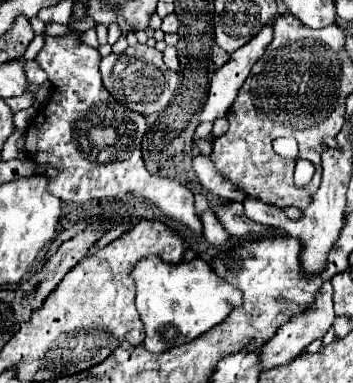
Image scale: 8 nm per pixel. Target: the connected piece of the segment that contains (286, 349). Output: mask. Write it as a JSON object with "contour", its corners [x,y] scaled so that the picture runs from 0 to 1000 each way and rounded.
{"contour":[[[915,739],[915,749],[904,755],[892,786],[881,791],[881,802],[858,817],[858,822],[841,822],[836,833],[824,833],[807,854],[796,854],[756,896],[751,906],[739,911],[739,958],[785,958],[785,953],[807,953],[813,943],[836,937],[847,922],[858,922],[858,911],[892,890],[892,885],[915,885],[915,875],[932,864],[938,843],[949,833],[949,817],[943,817],[943,760],[938,760],[938,739]]]}

